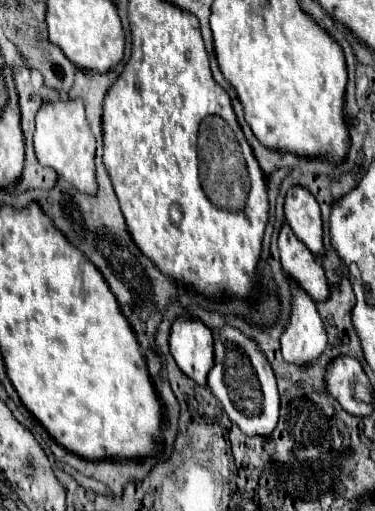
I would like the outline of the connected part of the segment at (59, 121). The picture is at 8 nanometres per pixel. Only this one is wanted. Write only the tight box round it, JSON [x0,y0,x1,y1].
[35,100,95,192]

